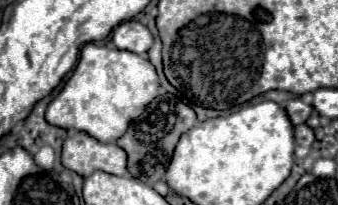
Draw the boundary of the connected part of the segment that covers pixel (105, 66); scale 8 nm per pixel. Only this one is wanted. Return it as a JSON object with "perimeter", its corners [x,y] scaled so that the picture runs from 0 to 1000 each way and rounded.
{"perimeter":[[[257,210],[240,239],[240,288],[192,405],[186,444],[145,502],[133,580],[151,610],[180,629],[228,629],[275,659],[275,678],[299,678],[299,698],[340,698],[358,659],[370,659],[388,580],[405,580],[464,473],[470,385],[459,327],[388,259],[358,239],[317,239],[281,210]]]}

